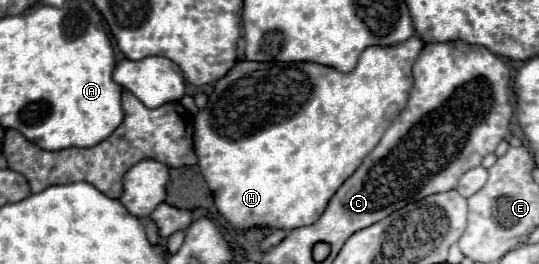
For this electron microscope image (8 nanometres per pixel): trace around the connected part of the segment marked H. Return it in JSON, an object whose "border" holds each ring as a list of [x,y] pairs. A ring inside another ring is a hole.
{"border":[[[419,36],[399,46],[369,46],[361,52],[355,70],[347,74],[315,62],[237,62],[215,84],[207,108],[195,116],[193,148],[217,210],[239,230],[253,226],[293,230],[313,224],[335,190],[401,114],[411,92],[411,66],[421,48]]]}

